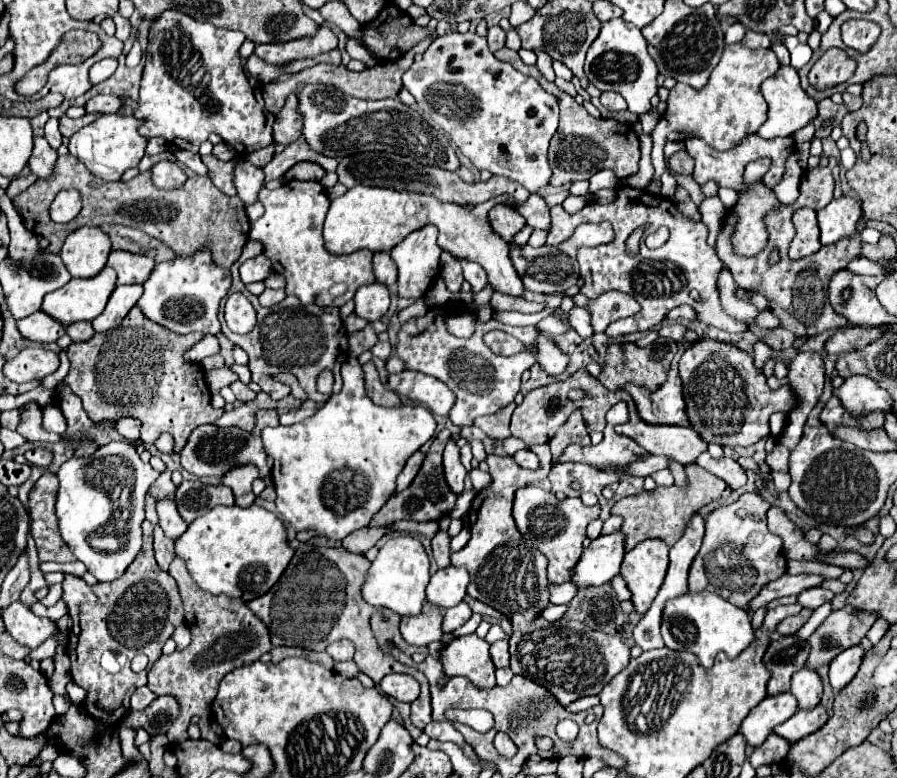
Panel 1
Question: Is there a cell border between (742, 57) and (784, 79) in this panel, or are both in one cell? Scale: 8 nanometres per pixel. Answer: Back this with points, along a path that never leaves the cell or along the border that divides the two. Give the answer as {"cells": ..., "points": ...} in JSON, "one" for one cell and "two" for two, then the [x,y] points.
{"cells":"two","points":[[757,134],[759,128],[768,118],[768,104],[765,98],[763,98],[763,93],[760,89],[761,84],[767,78],[774,76],[782,66]]}

